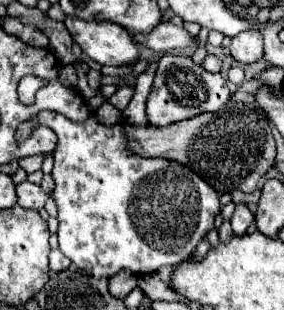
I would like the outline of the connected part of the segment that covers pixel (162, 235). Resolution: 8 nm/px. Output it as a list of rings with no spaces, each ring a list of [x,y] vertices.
[[[42,111],[40,115],[37,115],[34,119],[23,123],[16,132],[16,139],[18,143],[22,143],[24,139],[27,139],[32,132],[32,129],[37,123],[44,123],[46,127],[50,127],[56,135],[58,135],[58,145],[53,152],[54,164],[52,169],[52,177],[56,187],[54,187],[54,193],[52,197],[56,199],[58,203],[58,221],[60,221],[60,227],[58,227],[58,241],[60,241],[60,251],[78,267],[78,269],[84,269],[88,273],[92,273],[94,277],[98,279],[110,279],[112,275],[116,275],[120,269],[128,269],[132,273],[152,273],[156,271],[158,267],[162,265],[178,265],[182,261],[186,261],[196,245],[204,239],[204,235],[208,233],[208,229],[212,229],[214,225],[214,217],[216,213],[220,211],[220,201],[218,201],[218,193],[206,183],[202,181],[196,173],[192,173],[188,167],[182,167],[180,163],[174,163],[174,161],[168,161],[168,159],[146,159],[146,157],[140,157],[140,155],[134,155],[130,145],[128,145],[128,139],[126,139],[126,129],[124,129],[124,123],[116,123],[116,125],[102,125],[94,115],[90,115],[84,123],[74,123],[70,119],[66,119],[64,115],[60,113],[52,113],[52,111]]]

